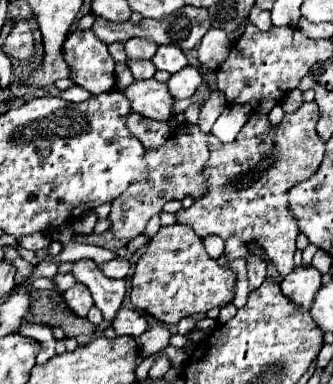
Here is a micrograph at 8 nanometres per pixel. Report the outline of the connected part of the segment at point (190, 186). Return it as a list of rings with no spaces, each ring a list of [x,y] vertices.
[[[177,125],[177,131],[173,131],[173,135],[157,149],[147,149],[145,151],[145,161],[149,165],[149,179],[143,179],[141,183],[131,183],[127,187],[125,193],[121,193],[117,199],[113,199],[111,203],[111,213],[109,213],[109,221],[111,221],[111,233],[123,243],[127,245],[133,237],[141,235],[145,231],[147,221],[157,215],[163,205],[171,199],[183,199],[185,195],[191,197],[201,197],[207,189],[205,179],[201,175],[201,169],[205,165],[205,161],[209,159],[209,147],[207,147],[207,133],[203,133],[199,129],[199,125]]]

